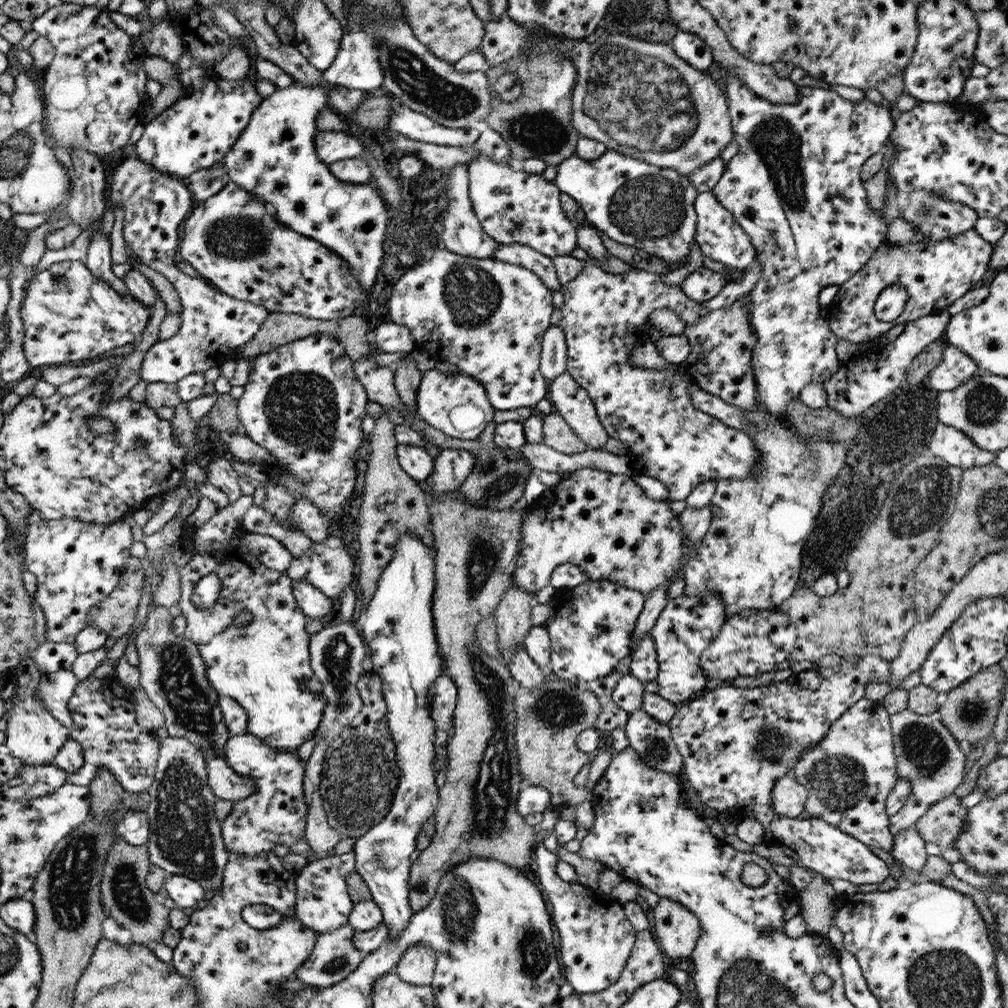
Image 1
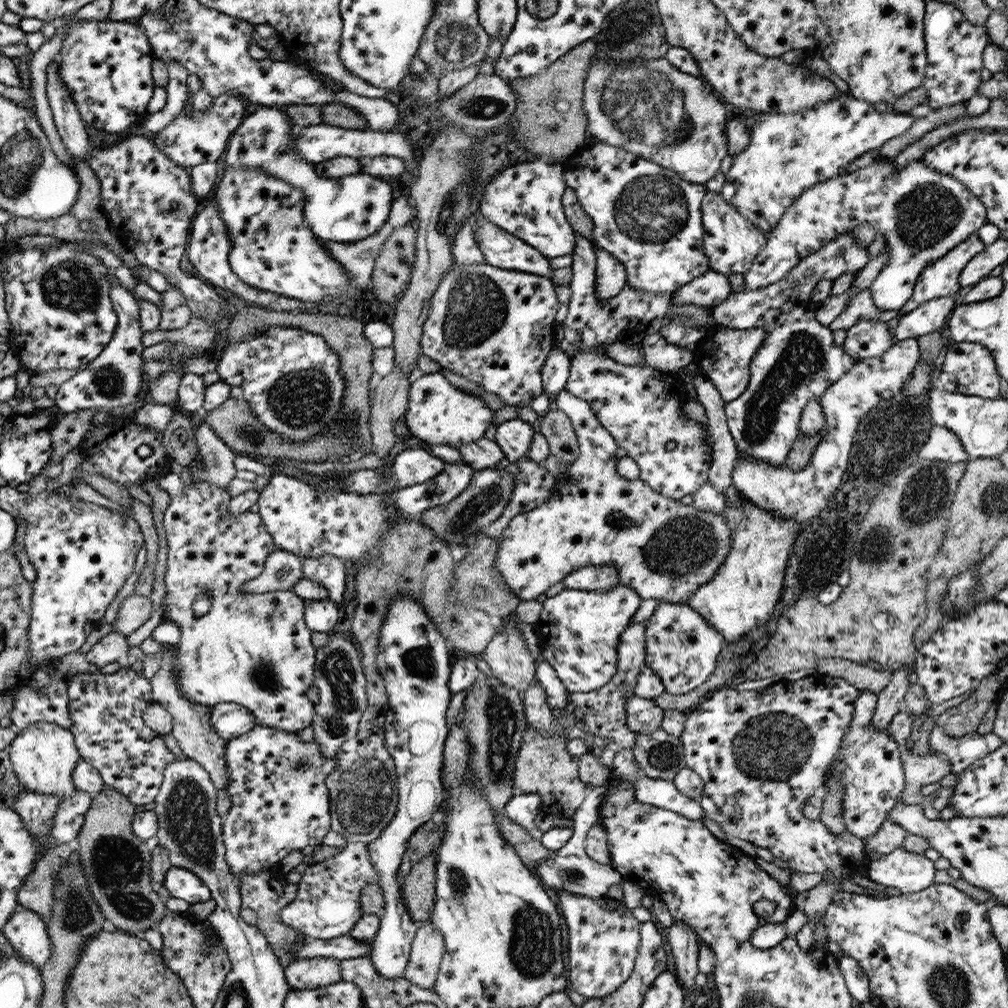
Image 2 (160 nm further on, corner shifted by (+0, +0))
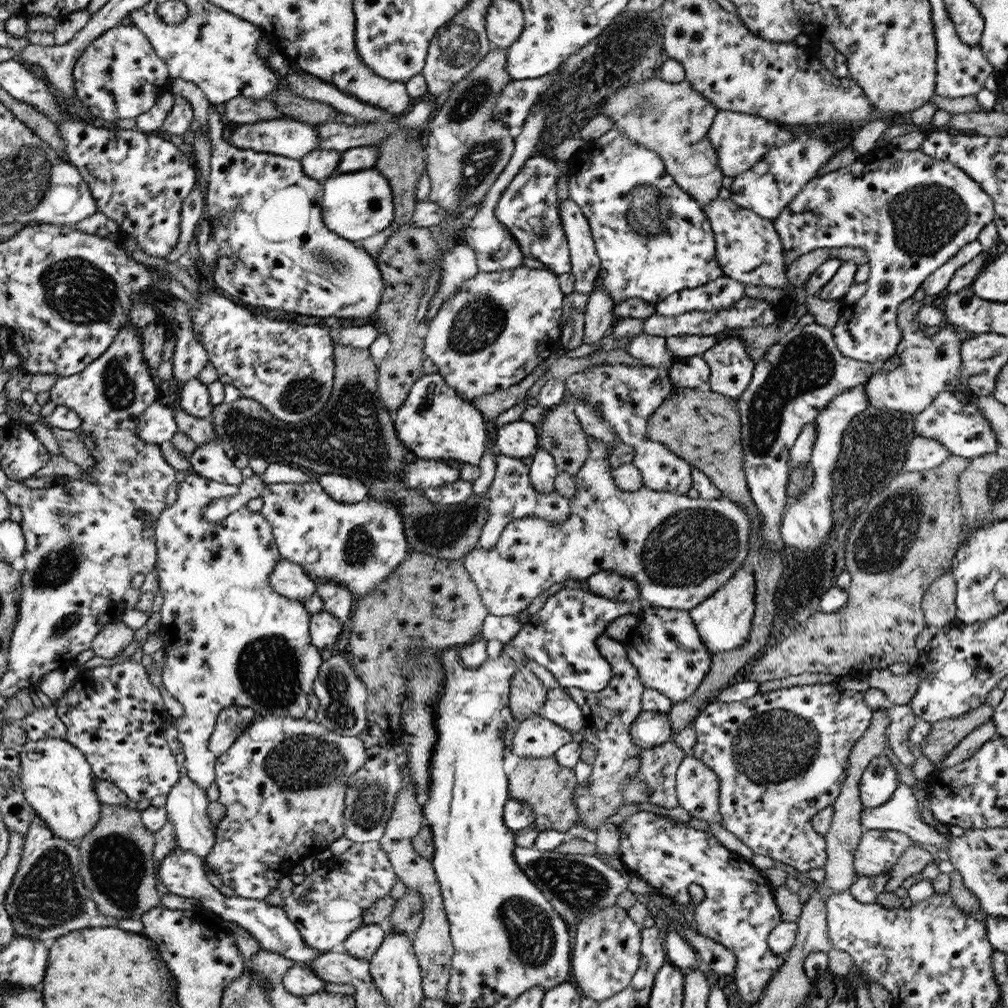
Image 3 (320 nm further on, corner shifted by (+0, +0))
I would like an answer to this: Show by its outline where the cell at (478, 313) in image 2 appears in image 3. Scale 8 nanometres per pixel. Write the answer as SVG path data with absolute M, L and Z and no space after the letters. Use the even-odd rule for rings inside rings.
M525 265L519 266L515 269L502 270L500 272L480 272L478 271L472 278L465 280L456 292L445 298L444 304L438 314L428 322L428 326L424 328L423 338L425 340L425 354L426 357L433 360L438 366L438 373L447 381L448 386L454 387L456 393L464 400L472 400L477 396L484 396L498 390L507 390L508 388L519 384L524 380L537 366L544 362L546 358L552 356L555 352L561 351L564 347L560 344L560 334L562 334L562 302L567 301L567 296L562 294L561 286L558 286L559 276L548 269L528 268Z

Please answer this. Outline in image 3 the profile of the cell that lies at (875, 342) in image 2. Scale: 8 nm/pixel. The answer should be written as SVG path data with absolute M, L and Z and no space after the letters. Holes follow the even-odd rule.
M888 145L881 148L874 148L870 153L860 155L856 162L850 166L836 170L829 174L821 175L811 179L804 188L785 206L773 221L776 232L779 234L782 248L784 248L784 256L787 257L787 268L792 262L804 254L808 254L819 248L840 248L840 247L860 247L866 251L868 258L871 259L870 270L866 273L866 282L868 283L868 290L864 296L857 300L853 305L845 305L841 309L836 326L831 330L833 339L835 340L837 349L848 358L853 358L857 361L869 362L874 366L878 365L891 356L897 353L898 343L901 341L902 333L897 323L897 310L907 298L910 298L918 288L923 284L924 280L928 278L935 270L938 270L945 262L952 259L958 251L970 242L975 242L980 231L987 225L993 222L994 217L994 202L990 195L982 190L978 182L974 182L968 174L964 174L951 162L936 160L918 150L900 150L896 146Z

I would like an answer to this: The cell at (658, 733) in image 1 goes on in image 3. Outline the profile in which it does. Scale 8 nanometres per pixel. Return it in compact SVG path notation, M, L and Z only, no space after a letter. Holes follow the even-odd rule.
M672 740L654 748L641 749L639 774L643 776L647 786L646 802L663 806L664 808L678 808L676 773L680 764L688 756Z

